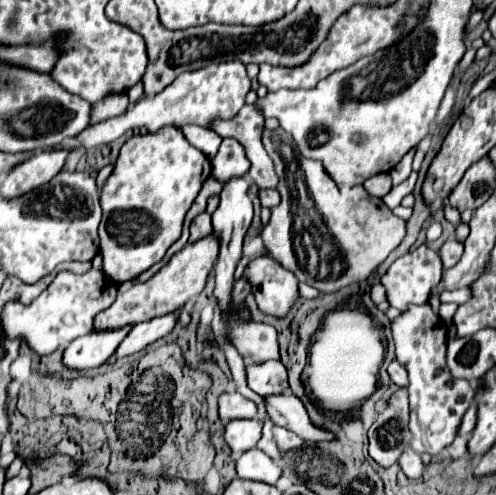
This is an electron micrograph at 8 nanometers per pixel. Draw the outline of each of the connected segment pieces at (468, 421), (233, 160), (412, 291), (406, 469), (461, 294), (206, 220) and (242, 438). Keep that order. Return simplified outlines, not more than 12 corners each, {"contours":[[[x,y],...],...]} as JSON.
{"contours":[[[475,403],[461,419],[459,435],[469,435],[475,427]],[[223,139],[211,159],[213,177],[245,177],[249,161],[237,139]],[[421,245],[381,277],[400,311],[427,303],[441,281],[437,251]],[[407,447],[399,459],[409,479],[423,473],[421,457]],[[469,289],[443,291],[441,303],[461,305],[469,297]],[[201,213],[191,223],[189,243],[213,233],[211,215]],[[233,419],[225,443],[233,455],[249,451],[261,437],[259,419]]]}

